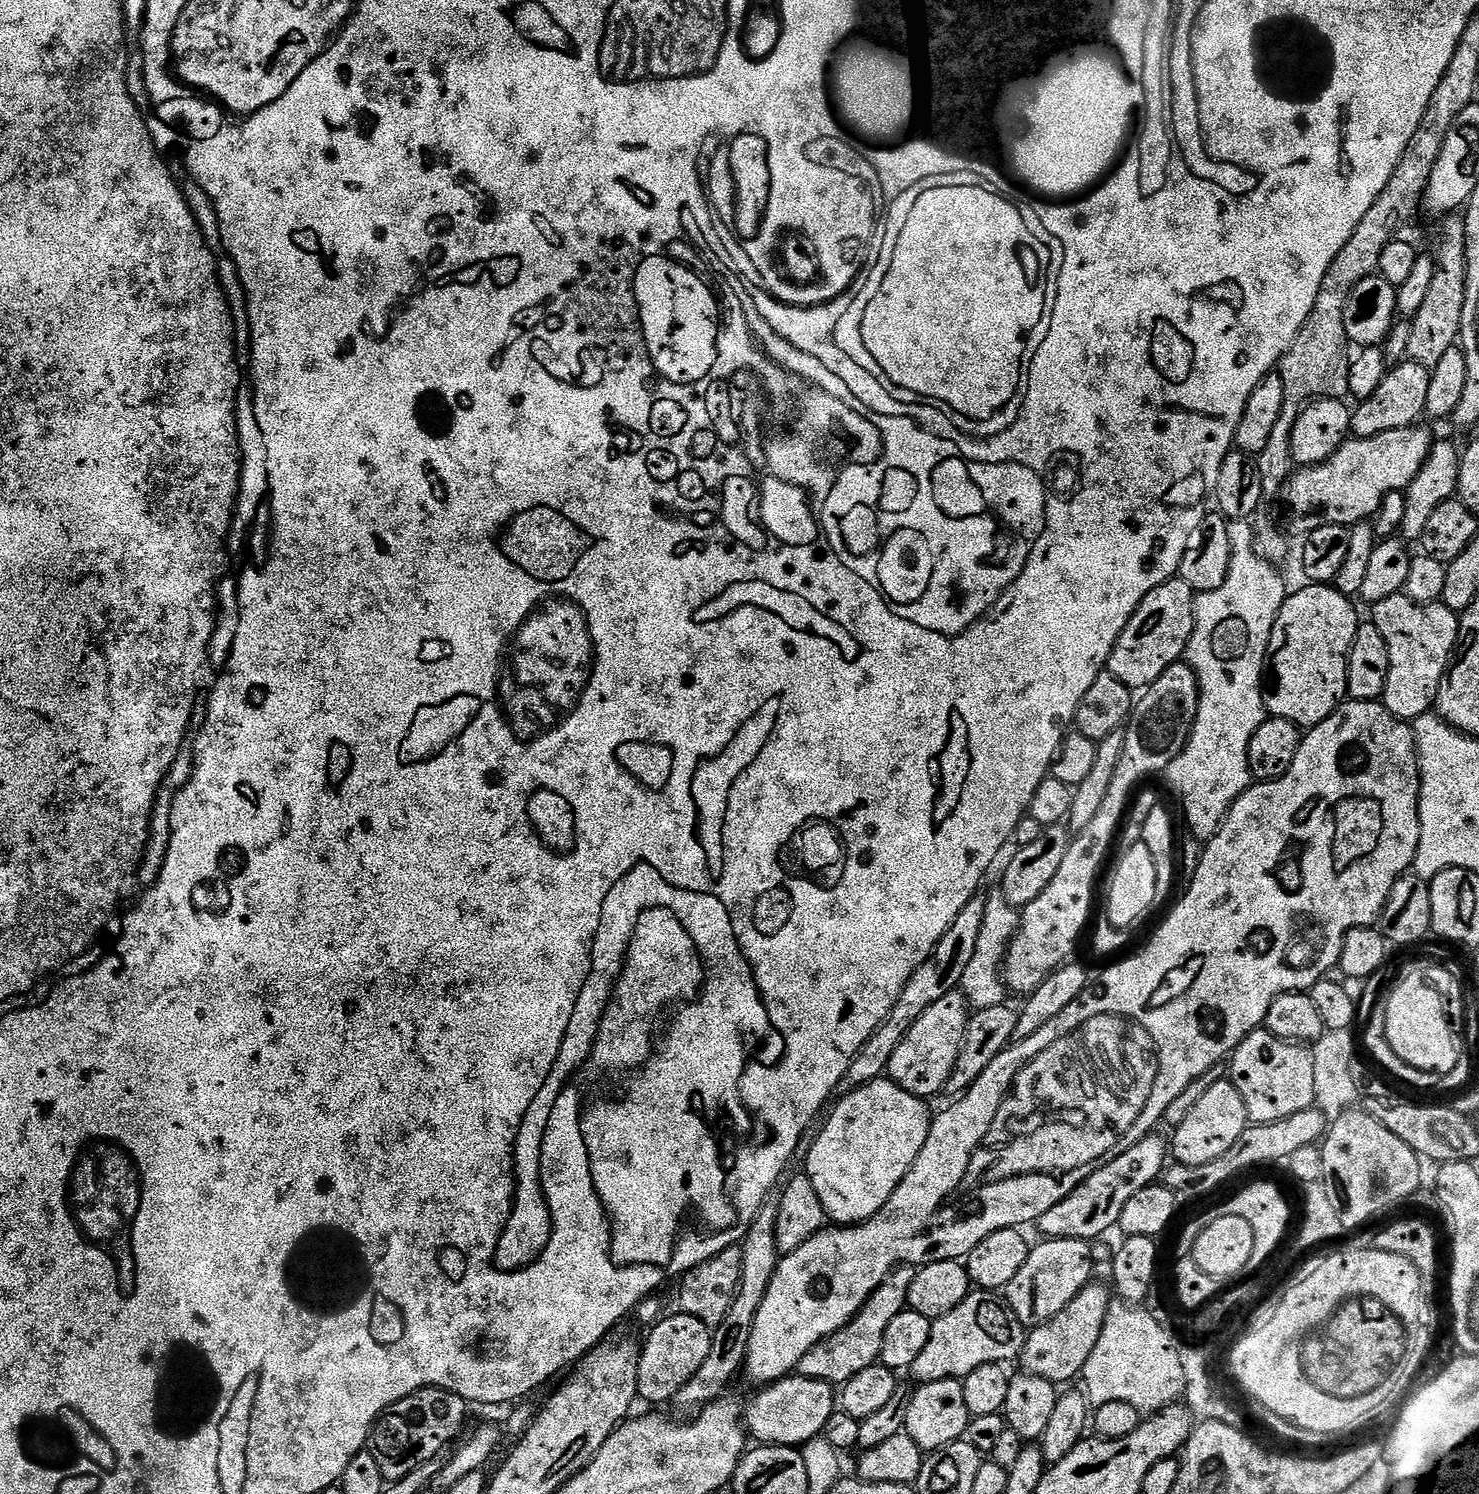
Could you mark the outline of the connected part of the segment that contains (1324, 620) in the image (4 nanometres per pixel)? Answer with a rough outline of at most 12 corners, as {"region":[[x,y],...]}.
{"region":[[1332,584],[1284,599],[1264,706],[1307,730],[1348,696],[1362,617]]}

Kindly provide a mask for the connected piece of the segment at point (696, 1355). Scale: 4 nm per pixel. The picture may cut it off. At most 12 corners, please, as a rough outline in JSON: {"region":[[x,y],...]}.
{"region":[[677,1311],[651,1325],[638,1397],[665,1404],[698,1374],[713,1329]]}

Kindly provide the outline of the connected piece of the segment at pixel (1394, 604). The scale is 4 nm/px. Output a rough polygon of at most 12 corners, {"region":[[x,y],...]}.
{"region":[[1407,594],[1371,605],[1386,638],[1382,703],[1433,711],[1460,617]]}

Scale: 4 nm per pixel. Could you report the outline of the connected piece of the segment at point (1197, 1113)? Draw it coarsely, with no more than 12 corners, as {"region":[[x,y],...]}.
{"region":[[1214,1082],[1170,1136],[1177,1164],[1222,1158],[1250,1127],[1242,1094]]}

